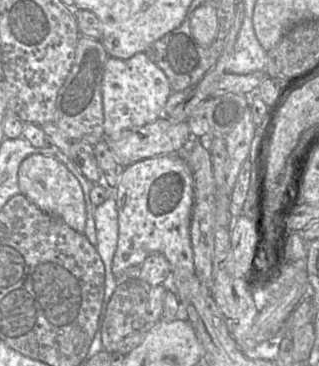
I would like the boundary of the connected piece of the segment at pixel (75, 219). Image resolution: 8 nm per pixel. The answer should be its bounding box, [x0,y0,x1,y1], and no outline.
[18,154,86,232]

